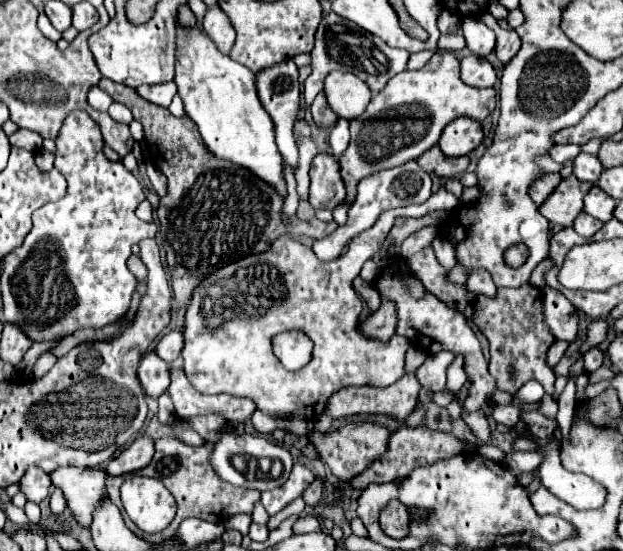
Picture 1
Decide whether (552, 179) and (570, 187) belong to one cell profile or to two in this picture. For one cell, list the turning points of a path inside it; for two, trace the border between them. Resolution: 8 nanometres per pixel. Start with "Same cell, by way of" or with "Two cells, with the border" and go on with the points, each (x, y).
Two cells, with the border (538, 207), (545, 203), (545, 200), (551, 196), (562, 180)

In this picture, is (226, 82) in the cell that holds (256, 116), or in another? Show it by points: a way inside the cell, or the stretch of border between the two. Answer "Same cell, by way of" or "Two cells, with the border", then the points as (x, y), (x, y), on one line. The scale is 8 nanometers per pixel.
Same cell, by way of (226, 84)

